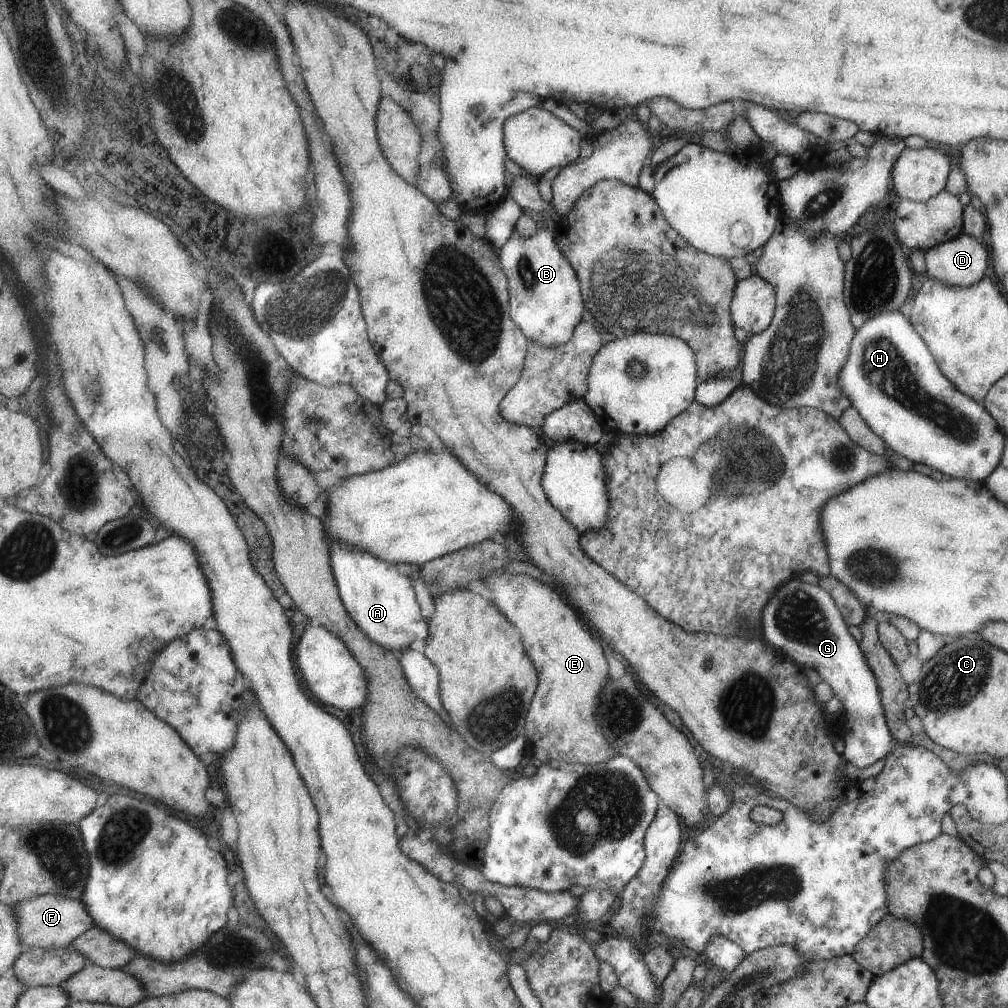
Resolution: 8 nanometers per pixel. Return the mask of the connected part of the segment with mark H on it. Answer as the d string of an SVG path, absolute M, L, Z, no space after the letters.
M890 310L885 313L879 313L878 316L870 318L869 321L861 325L854 338L850 342L850 352L847 362L842 366L839 372L838 386L842 388L842 393L849 399L850 406L854 407L865 420L867 426L870 427L875 434L878 434L890 447L895 454L904 456L911 463L925 464L937 472L947 474L947 476L955 477L956 479L965 479L976 483L983 483L987 476L993 472L1001 463L1003 452L1005 452L1005 436L998 429L994 418L986 410L980 402L972 399L968 395L964 395L962 391L956 388L953 383L939 370L938 363L935 362L933 355L930 353L929 347L923 342L920 336L917 336L917 331L911 326L910 320L899 310Z

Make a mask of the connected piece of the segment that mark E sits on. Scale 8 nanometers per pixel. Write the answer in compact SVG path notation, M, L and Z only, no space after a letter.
M504 570L490 573L483 580L487 581L487 587L491 590L493 598L497 598L497 604L501 610L523 630L523 642L527 646L527 652L531 654L535 666L538 667L538 689L533 699L528 721L526 722L526 734L529 745L535 748L534 761L546 763L549 761L563 761L565 763L579 763L592 765L604 763L613 758L618 752L614 746L607 742L597 720L597 710L601 701L601 688L607 682L607 662L603 658L603 650L599 642L593 638L593 634L587 630L583 620L575 614L575 608L563 602L563 598L553 590L538 582L529 575L515 576Z

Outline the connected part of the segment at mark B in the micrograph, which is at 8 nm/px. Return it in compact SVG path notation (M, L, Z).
M541 228L532 237L524 237L515 230L511 238L502 246L500 257L503 268L510 280L510 311L514 321L531 341L537 341L544 347L562 345L571 338L575 325L578 324L583 312L583 300L577 286L577 274L574 267L567 262L562 252L557 248L554 238L555 231L547 231Z

